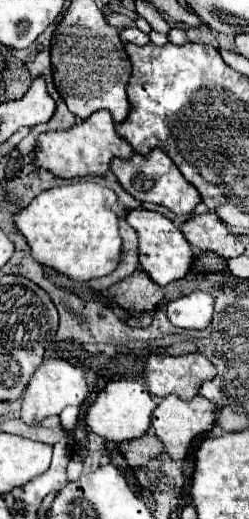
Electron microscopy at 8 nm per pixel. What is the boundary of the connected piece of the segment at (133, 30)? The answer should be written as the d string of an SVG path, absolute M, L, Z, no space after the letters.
M129 27L129 29L121 29L119 31L119 37L123 43L135 43L139 47L147 45L149 43L149 35L145 35L143 31L139 31L137 27Z

